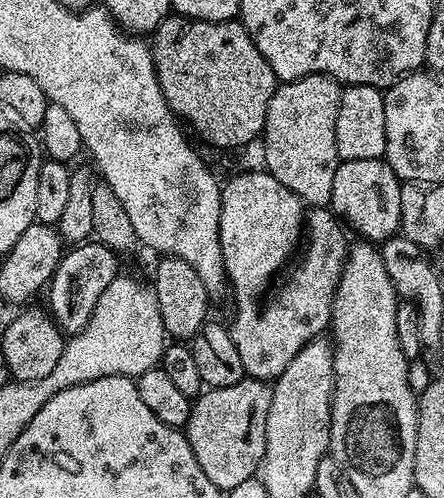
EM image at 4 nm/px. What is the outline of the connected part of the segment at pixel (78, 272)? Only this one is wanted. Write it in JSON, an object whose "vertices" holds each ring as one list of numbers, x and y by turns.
{"vertices":[[86,240,74,245,72,250,73,258,62,257,61,263,57,265,53,279,49,281,47,287,48,313,53,315,53,321,69,336,79,333,87,324,87,320,91,320,91,312,95,308,95,304,99,304,99,296,103,296,107,284,111,284,111,280,115,280,119,276,118,255,102,242]]}

